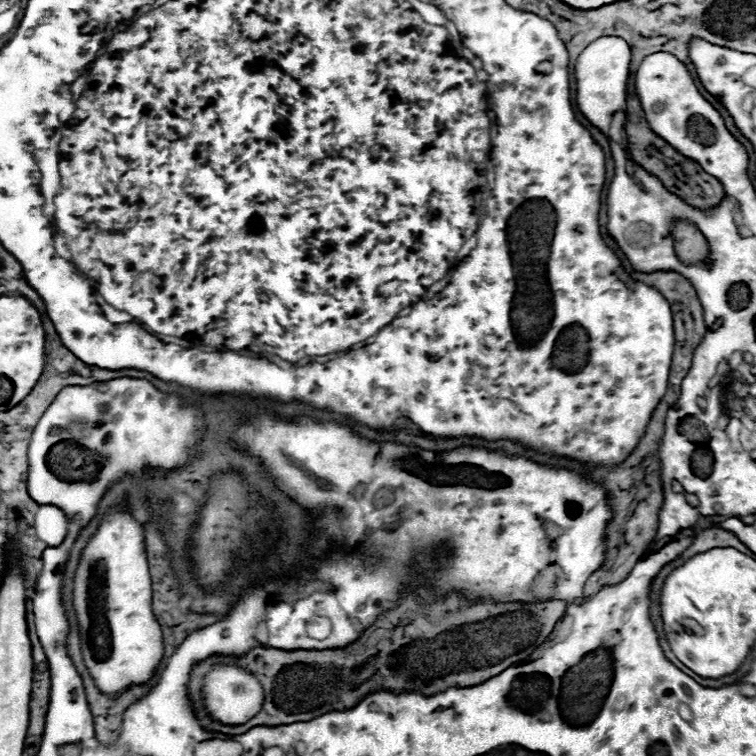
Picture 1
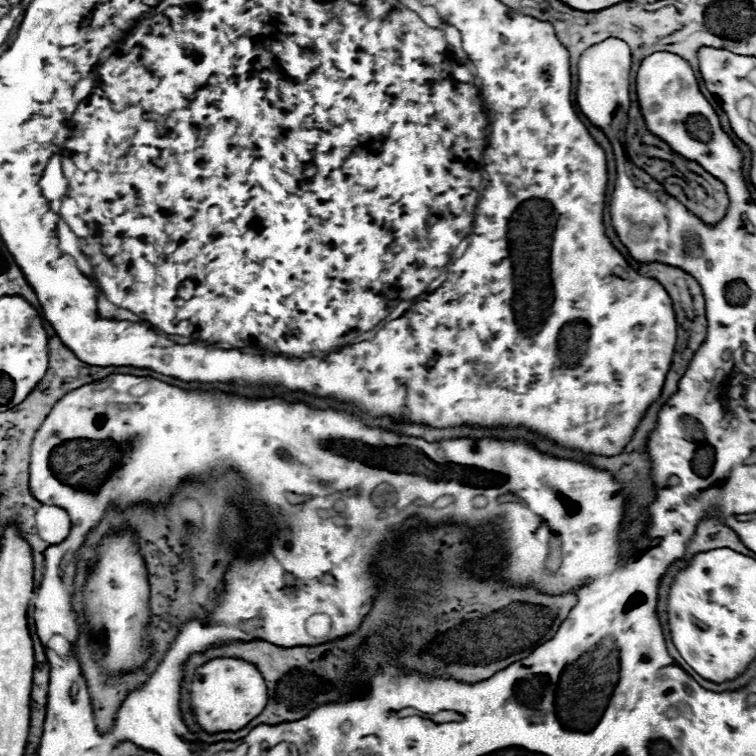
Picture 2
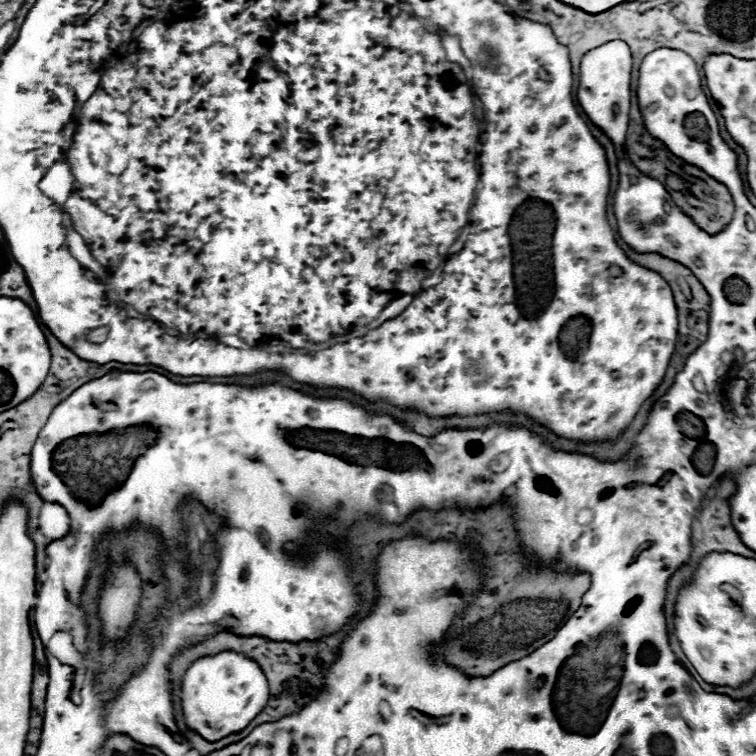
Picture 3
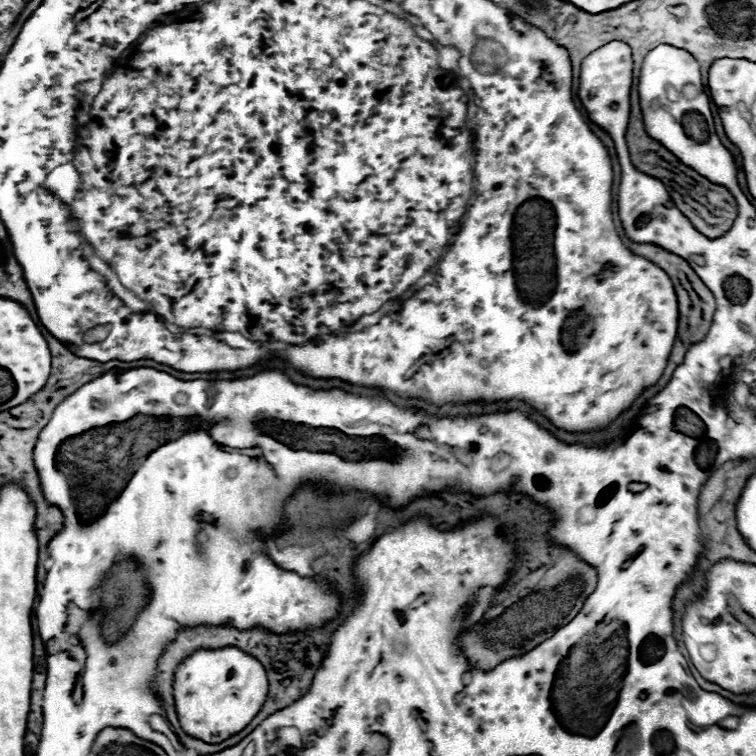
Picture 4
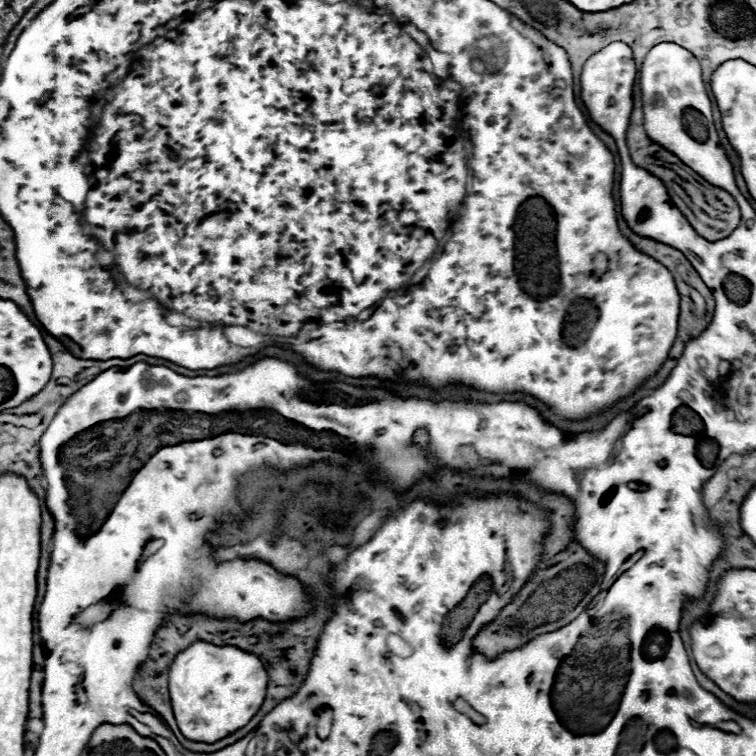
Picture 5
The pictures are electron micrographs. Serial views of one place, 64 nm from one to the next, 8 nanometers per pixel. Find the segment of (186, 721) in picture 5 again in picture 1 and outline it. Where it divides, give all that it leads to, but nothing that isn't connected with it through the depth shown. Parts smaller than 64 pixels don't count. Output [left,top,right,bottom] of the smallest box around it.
[204,666,262,724]

